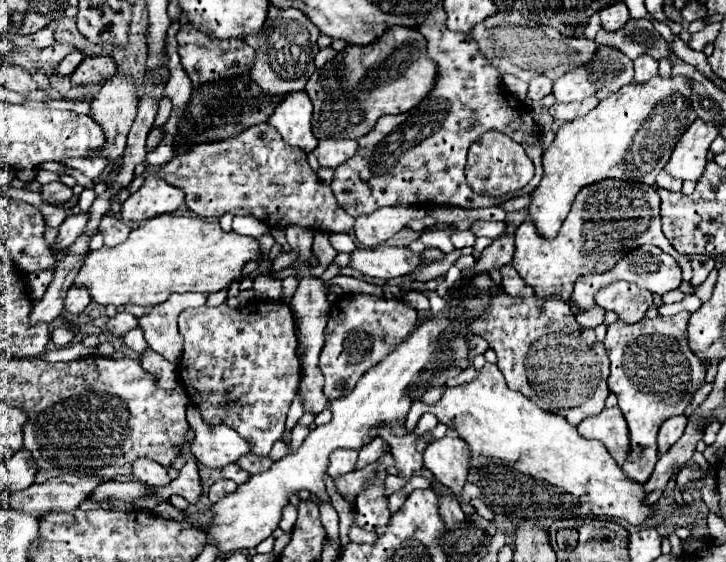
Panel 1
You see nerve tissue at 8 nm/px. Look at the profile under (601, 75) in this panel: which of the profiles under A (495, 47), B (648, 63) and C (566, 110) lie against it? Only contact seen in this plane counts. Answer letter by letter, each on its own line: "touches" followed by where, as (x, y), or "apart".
A: touches (578, 65)
B: touches (633, 70)
C: touches (578, 100)

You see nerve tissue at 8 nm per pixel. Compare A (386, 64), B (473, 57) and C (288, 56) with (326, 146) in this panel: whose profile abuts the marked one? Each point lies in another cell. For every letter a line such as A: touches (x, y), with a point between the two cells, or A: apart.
A: touches (339, 137)
B: touches (350, 157)
C: apart

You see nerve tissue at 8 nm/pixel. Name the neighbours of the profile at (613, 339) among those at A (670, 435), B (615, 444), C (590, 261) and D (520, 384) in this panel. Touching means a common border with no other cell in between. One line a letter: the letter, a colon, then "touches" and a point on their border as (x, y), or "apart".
A: touches (659, 428)
B: touches (629, 433)
C: apart
D: touches (608, 365)

